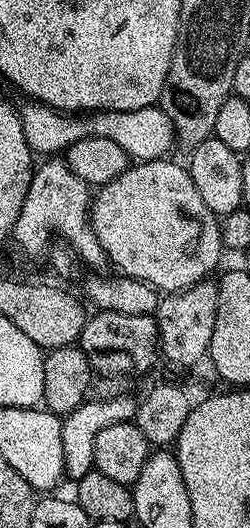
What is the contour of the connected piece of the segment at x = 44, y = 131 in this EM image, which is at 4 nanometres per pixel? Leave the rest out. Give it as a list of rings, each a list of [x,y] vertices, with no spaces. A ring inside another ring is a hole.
[[[28,103],[25,106],[25,109],[19,110],[20,122],[24,128],[26,143],[36,155],[60,155],[82,139],[101,137],[114,139],[114,143],[118,143],[118,147],[122,147],[122,151],[126,151],[133,162],[139,163],[167,158],[176,141],[170,119],[159,107],[84,116],[60,113],[39,103]]]

